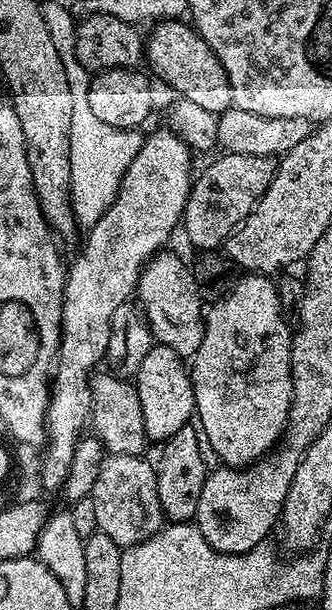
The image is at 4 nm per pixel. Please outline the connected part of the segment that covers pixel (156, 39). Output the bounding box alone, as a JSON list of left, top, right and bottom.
[146,18,233,117]

